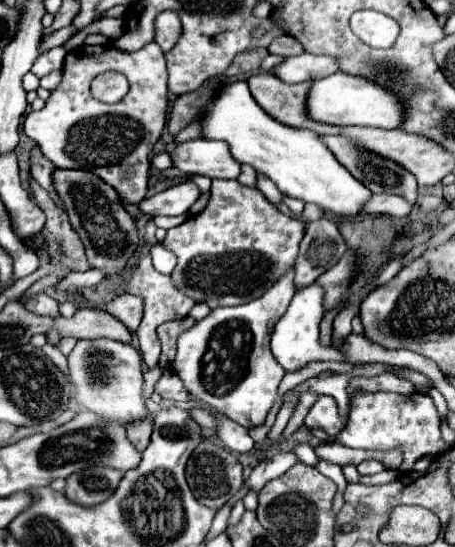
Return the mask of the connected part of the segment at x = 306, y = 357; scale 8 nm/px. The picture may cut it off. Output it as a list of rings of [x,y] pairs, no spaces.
[[[318,282],[298,290],[288,306],[288,312],[278,320],[272,332],[272,354],[276,356],[278,364],[286,372],[294,372],[304,368],[312,361],[346,362],[344,354],[334,348],[326,348],[320,344],[320,320],[324,316],[324,290]]]

